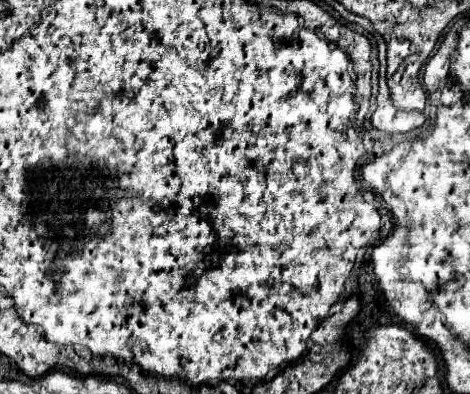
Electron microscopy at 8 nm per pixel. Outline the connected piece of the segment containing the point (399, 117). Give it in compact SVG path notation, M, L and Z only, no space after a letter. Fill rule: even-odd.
M385 60L379 72L379 94L377 94L377 110L371 116L371 124L383 132L399 134L419 128L425 122L425 116L421 112L403 112L397 110L389 96L389 86L385 82Z

